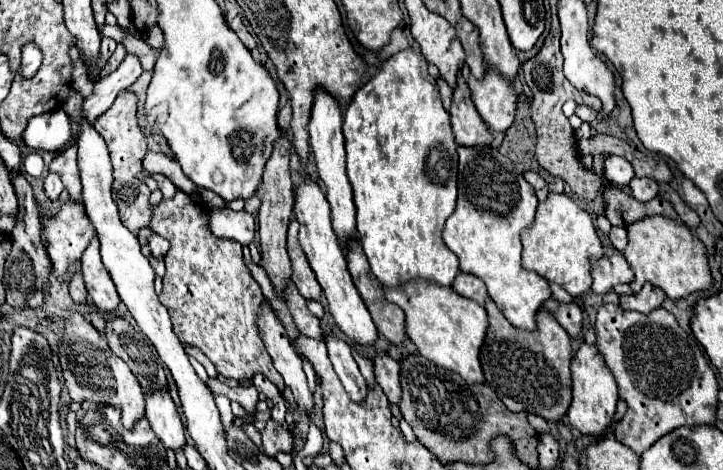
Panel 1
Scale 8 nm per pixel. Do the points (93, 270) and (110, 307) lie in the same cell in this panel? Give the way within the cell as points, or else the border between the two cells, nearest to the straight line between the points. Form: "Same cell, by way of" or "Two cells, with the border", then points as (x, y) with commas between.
Same cell, by way of (106, 302)

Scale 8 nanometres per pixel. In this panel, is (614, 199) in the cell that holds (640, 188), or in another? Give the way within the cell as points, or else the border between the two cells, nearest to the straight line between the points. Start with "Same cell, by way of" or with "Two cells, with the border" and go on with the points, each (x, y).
Two cells, with the border (631, 195), (634, 196), (638, 201), (641, 201), (642, 203), (648, 203), (648, 201), (652, 201), (652, 199), (656, 199), (656, 197), (659, 196)

